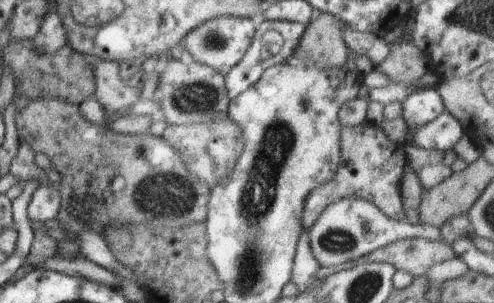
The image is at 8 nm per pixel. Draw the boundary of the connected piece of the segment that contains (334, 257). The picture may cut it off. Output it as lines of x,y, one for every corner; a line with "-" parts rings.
355,195
339,199
326,206
310,229
312,254
322,267
338,266
356,261
370,252
385,248
398,240
421,237
440,242
441,229
428,224
409,224
407,220
396,221
385,216
372,202

